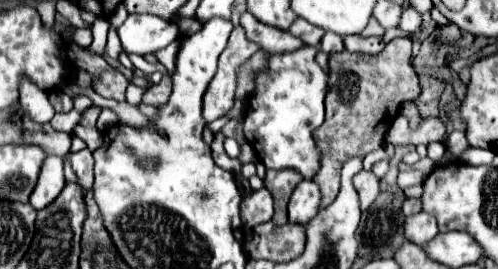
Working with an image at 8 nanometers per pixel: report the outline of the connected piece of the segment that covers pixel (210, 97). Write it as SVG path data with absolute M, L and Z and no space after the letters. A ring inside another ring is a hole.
M234 26L228 46L220 54L218 72L212 78L212 82L208 84L208 90L204 92L202 116L206 122L222 118L234 106L238 70L242 68L242 64L246 64L250 60L250 56L256 50L260 50L260 46L246 38L244 28Z

